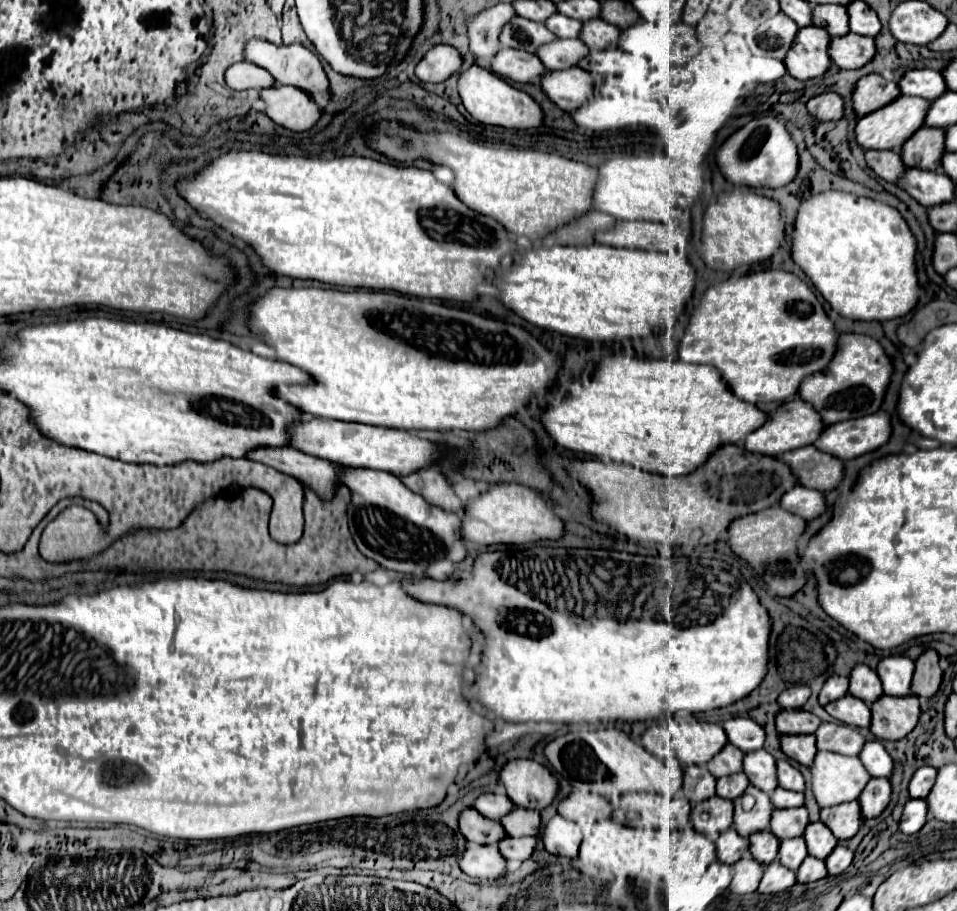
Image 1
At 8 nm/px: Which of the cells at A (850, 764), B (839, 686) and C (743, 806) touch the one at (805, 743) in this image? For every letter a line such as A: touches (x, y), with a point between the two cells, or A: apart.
A: touches (812, 757)
B: apart
C: apart

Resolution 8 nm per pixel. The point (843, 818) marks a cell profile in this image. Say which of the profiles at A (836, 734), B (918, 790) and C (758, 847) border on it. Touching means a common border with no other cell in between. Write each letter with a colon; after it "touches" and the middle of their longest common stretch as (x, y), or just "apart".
A: apart
B: apart
C: apart

